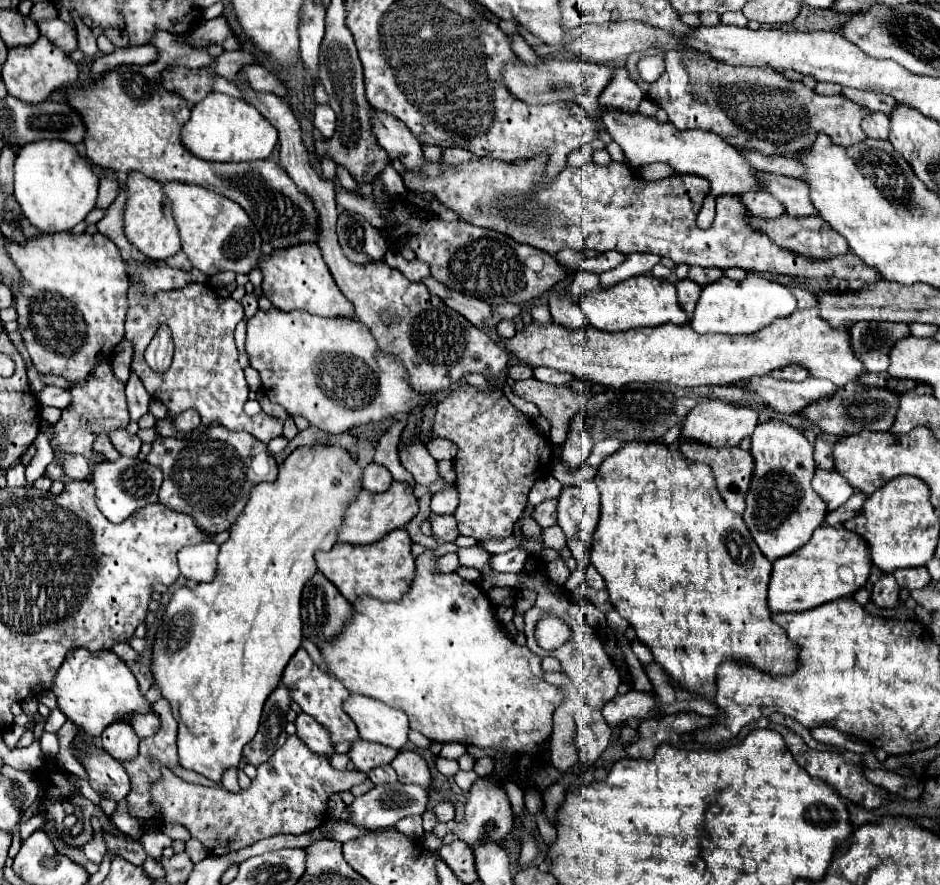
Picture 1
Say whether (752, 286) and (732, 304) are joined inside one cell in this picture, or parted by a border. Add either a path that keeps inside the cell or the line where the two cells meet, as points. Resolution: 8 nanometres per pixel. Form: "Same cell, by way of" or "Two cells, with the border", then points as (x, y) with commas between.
Same cell, by way of (742, 297)

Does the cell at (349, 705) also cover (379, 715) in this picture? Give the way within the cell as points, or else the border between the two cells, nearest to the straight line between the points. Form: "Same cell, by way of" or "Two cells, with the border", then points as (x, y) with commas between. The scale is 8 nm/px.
Same cell, by way of (364, 711)

